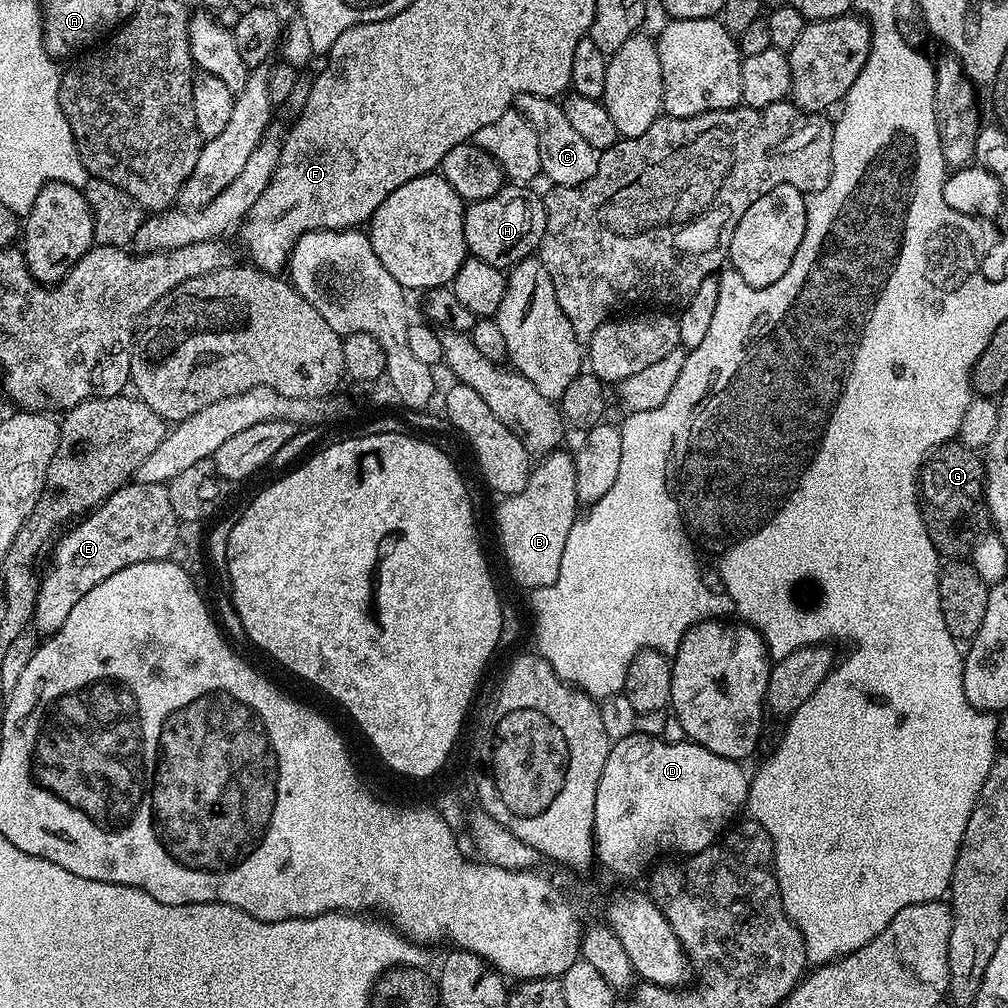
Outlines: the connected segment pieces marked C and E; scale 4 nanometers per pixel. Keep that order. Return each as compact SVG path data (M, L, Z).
M521 94L521 96L516 97L516 102L514 105L515 111L521 112L524 117L530 122L530 126L534 126L534 130L538 134L538 150L542 154L542 166L540 167L543 179L548 179L547 182L552 186L559 186L565 188L566 186L578 186L582 182L586 182L590 178L594 178L594 174L598 170L598 162L600 161L600 153L597 152L594 146L590 146L590 142L586 142L586 138L582 138L582 134L578 134L578 130L574 130L574 126L570 126L569 120L566 119L566 114L564 113L563 107L557 103L555 99L546 96L535 96L534 94Z
M123 484L55 541L51 549L52 565L45 576L43 573L36 595L32 615L35 631L40 634L57 632L70 610L74 610L98 582L106 582L110 574L118 574L118 570L138 562L169 559L181 539L180 528L182 522L174 514L174 506L170 506L167 484Z

